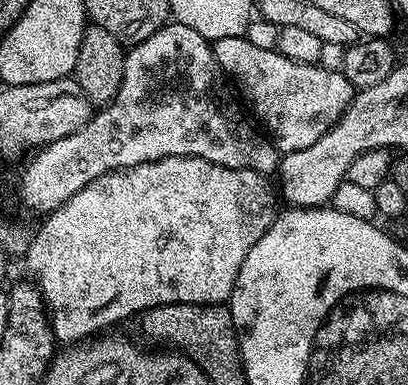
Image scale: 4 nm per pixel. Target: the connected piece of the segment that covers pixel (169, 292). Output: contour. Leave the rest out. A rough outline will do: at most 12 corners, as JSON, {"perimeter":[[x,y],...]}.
{"perimeter":[[166,157],[42,218],[59,343],[230,302],[264,174]]}

